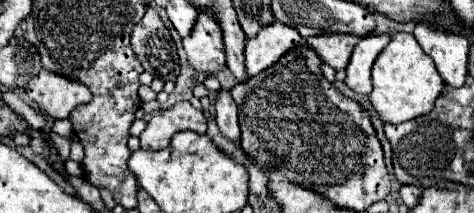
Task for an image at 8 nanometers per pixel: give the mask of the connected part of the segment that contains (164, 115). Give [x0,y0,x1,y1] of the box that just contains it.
[140,101,206,151]

